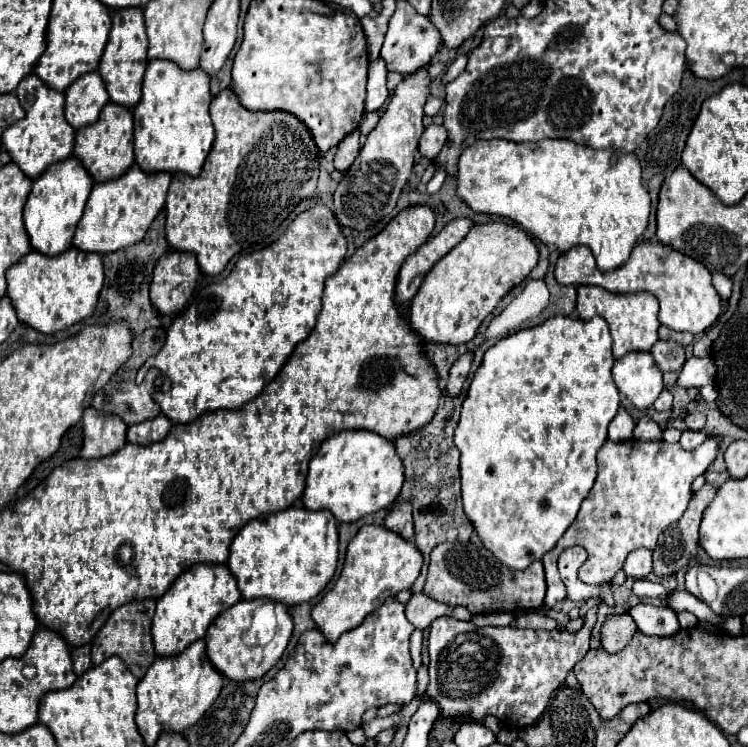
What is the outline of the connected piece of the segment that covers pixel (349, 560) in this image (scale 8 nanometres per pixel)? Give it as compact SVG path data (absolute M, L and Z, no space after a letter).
M363 525L347 547L345 567L335 587L311 611L315 627L329 643L337 641L341 633L359 627L363 619L381 607L389 597L395 597L403 589L411 589L419 577L421 565L423 557L413 543L405 541L383 525Z

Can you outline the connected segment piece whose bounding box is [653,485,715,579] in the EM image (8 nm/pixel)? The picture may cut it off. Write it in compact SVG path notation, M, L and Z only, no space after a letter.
M705 485L701 491L693 493L691 503L683 517L669 527L661 537L653 551L653 571L657 577L665 579L685 569L687 563L695 557L699 547L699 523L703 511L715 497L715 489Z

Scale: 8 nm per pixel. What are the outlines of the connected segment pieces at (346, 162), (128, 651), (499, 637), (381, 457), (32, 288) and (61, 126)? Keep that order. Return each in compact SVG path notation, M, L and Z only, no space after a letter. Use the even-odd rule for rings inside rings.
M355 129L339 143L333 163L335 163L335 167L339 167L339 171L345 171L345 169L349 169L349 165L355 161L357 155L359 155L359 131Z
M143 599L139 603L125 603L119 609L115 609L103 629L95 635L93 647L91 647L91 659L93 665L103 663L105 659L117 655L125 661L125 665L131 669L131 673L137 679L143 679L147 669L151 667L155 659L155 645L153 645L153 635L151 635L151 619L155 613L155 599Z
M597 605L591 607L585 615L585 627L579 633L569 631L533 631L533 629L515 629L515 627L477 627L471 621L457 621L453 617L439 617L431 623L429 629L429 687L427 697L433 699L441 713L447 717L469 715L475 721L481 721L487 715L497 717L505 727L521 729L529 727L539 719L539 715L549 705L555 689L565 683L565 675L573 669L577 661L585 657L589 651L591 629L597 623ZM475 685L485 685L479 693L475 693Z
M339 431L321 443L317 455L309 463L307 487L303 491L303 505L311 511L329 509L339 523L351 523L389 507L399 497L403 481L405 481L405 467L401 457L395 453L395 443L391 439L383 439L381 435L375 435L371 431Z
M73 247L65 249L59 257L31 251L7 269L7 285L7 295L13 301L19 321L41 333L55 333L95 311L103 287L103 261L101 255L83 255L83 251L75 251Z
M35 73L27 75L27 79L19 83L15 95L25 109L25 117L3 131L3 145L9 151L11 159L23 169L23 173L35 179L51 163L71 155L71 147L75 145L75 129L65 119L65 95L51 89Z

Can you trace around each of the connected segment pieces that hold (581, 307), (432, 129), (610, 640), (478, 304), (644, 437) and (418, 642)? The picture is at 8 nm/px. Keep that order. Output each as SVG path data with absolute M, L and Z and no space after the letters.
M581 285L577 287L577 311L583 321L593 319L595 315L603 317L609 323L611 337L613 337L613 357L621 359L633 351L651 351L651 347L659 341L657 329L657 299L649 293L635 293L635 295L613 295L595 285Z
M429 125L419 141L419 151L423 157L435 159L447 141L447 129L443 125Z
M623 613L623 615L609 615L601 627L601 639L599 647L607 653L619 653L637 633L635 621Z
M485 223L471 227L469 235L463 237L461 243L457 243L443 259L431 267L431 271L425 275L415 299L411 301L411 325L413 329L425 339L435 343L467 343L473 339L477 327L483 323L483 319L497 307L503 295L517 283L521 283L529 271L537 265L539 253L533 241L525 231L521 231L517 225L509 223Z
M641 417L635 425L633 437L639 441L655 441L655 439L663 439L663 429L659 427L659 423L655 423L651 417Z
M413 631L411 633L411 661L413 661L413 669L421 667L421 645L423 645L423 633L421 631Z

